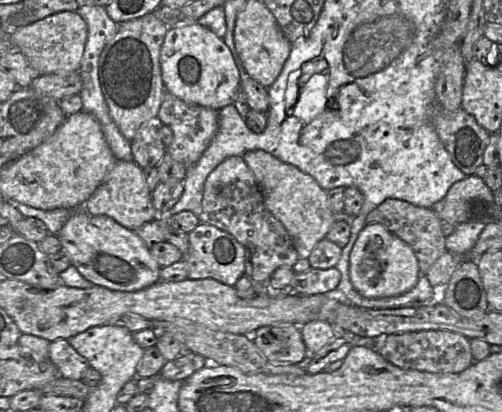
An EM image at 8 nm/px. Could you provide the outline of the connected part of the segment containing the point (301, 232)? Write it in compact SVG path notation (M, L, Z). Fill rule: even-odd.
M264 150L247 151L242 157L261 189L266 208L284 225L300 259L308 260L315 246L326 238L335 222L350 221L345 213L332 212L327 191L312 176L296 166L285 163Z

